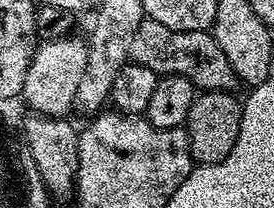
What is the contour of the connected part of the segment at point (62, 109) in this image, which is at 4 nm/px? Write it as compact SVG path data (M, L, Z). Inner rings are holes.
M50 38L38 45L35 56L31 60L31 68L27 68L27 80L23 80L20 97L25 98L30 111L43 114L47 118L63 118L74 109L76 88L86 71L87 52L86 39Z

